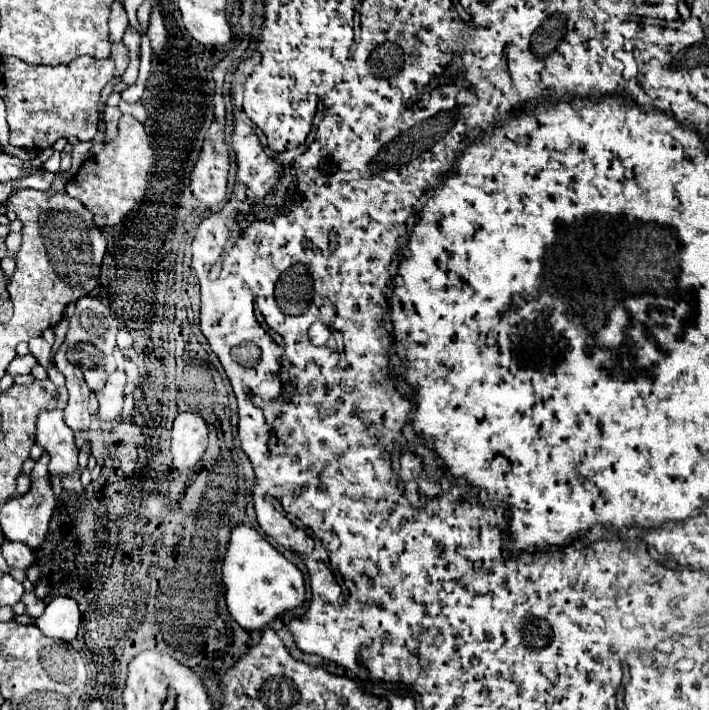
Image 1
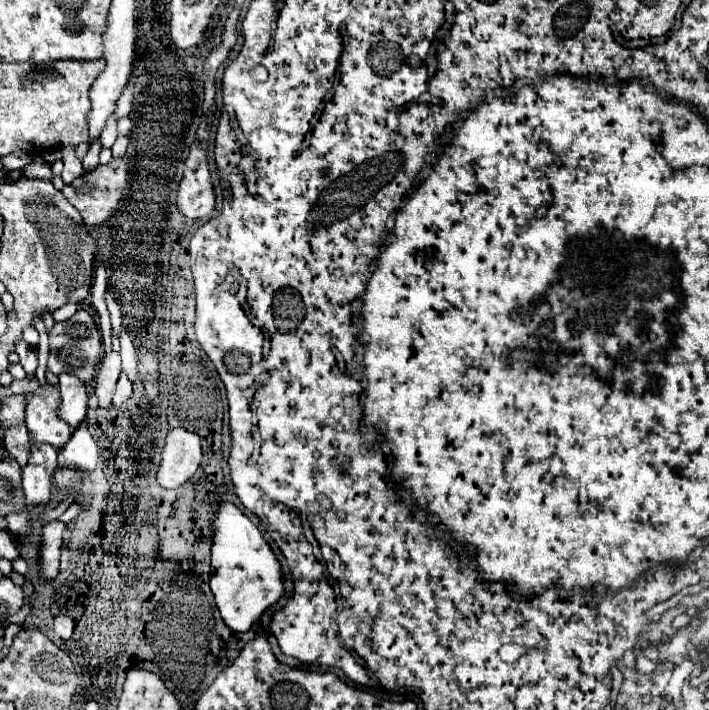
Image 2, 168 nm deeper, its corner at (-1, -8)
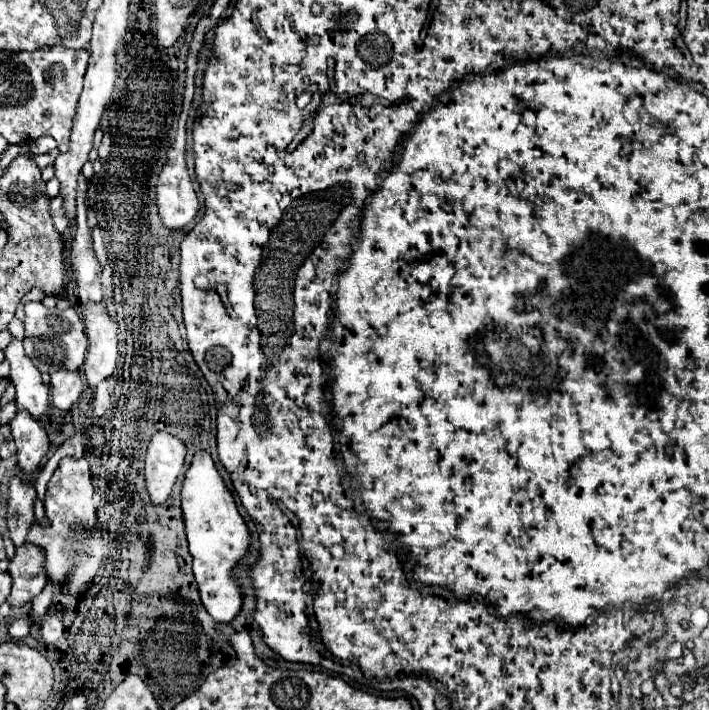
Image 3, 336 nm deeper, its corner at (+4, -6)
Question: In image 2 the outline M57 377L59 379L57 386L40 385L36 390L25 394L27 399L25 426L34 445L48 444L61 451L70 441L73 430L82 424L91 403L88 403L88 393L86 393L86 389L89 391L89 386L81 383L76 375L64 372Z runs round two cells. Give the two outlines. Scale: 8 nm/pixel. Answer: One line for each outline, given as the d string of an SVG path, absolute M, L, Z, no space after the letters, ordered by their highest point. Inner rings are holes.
M60 373L57 376L59 383L59 417L66 422L73 430L77 429L87 415L87 409L91 403L88 403L89 386L81 383L80 379L74 374Z
M38 386L26 393L25 426L34 445L48 444L61 451L72 437L73 429L59 417L57 386Z

